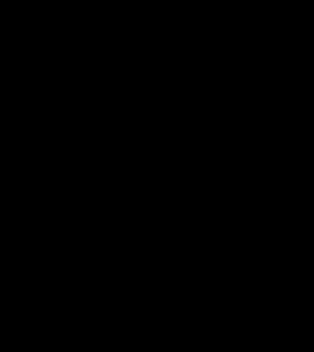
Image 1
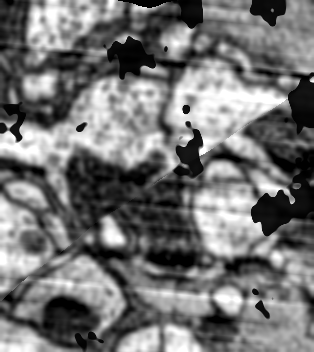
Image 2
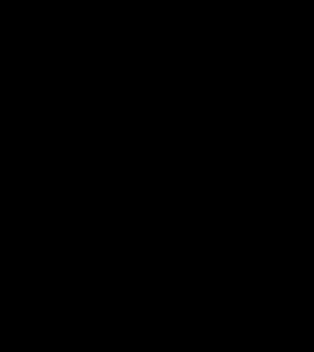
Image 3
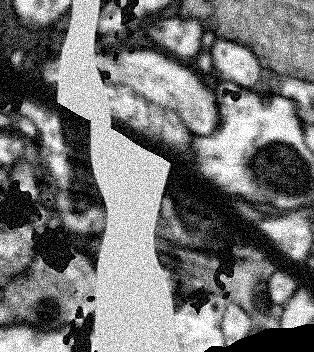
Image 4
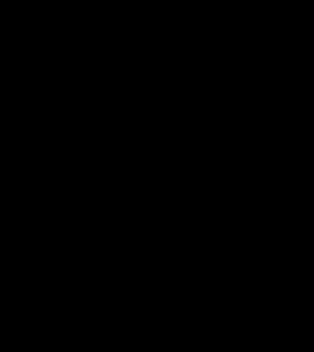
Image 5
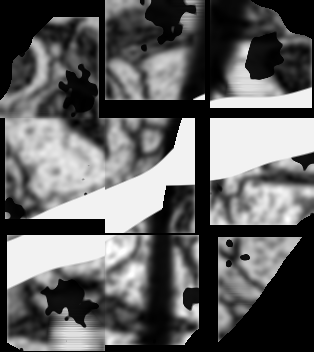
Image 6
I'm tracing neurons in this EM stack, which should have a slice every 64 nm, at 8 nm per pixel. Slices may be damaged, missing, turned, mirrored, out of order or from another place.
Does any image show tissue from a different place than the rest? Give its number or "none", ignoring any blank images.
none

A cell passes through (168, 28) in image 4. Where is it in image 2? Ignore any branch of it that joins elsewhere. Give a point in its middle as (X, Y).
(177, 44)

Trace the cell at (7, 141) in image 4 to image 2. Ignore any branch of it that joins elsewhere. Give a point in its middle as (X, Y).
(29, 194)

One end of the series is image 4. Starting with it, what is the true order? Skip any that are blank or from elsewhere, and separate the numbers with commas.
4, 2, 6

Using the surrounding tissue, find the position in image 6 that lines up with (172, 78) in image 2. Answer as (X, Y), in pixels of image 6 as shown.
(104, 285)

